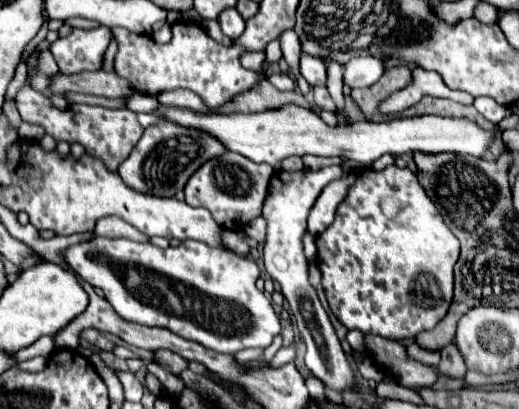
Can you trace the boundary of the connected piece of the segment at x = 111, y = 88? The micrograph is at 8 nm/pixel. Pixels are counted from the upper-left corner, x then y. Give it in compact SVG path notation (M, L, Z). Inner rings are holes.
M82 72L78 76L54 76L50 84L52 92L78 92L104 98L128 98L134 94L134 86L128 80L122 80L114 72Z

